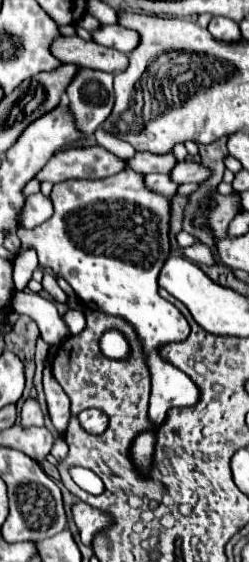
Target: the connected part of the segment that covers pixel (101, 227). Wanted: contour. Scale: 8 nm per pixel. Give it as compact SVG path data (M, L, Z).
M124 169L112 177L96 179L96 181L64 181L56 183L52 193L50 193L52 205L54 205L54 215L44 221L42 225L34 229L18 229L18 237L22 241L22 247L18 253L24 253L26 249L34 249L38 253L38 261L42 269L52 269L54 273L60 273L70 287L74 289L77 297L82 303L92 309L100 309L110 315L120 315L126 321L130 321L142 343L144 351L148 355L150 371L152 375L152 391L150 393L150 409L148 409L148 419L152 423L152 429L142 431L134 437L130 445L130 459L136 467L136 471L142 477L148 477L152 471L154 463L154 445L156 445L156 431L166 419L166 411L170 407L194 407L200 401L200 389L196 383L182 373L180 369L168 365L166 361L160 359L158 347L162 343L170 341L184 341L190 333L190 325L186 317L166 299L158 295L158 273L168 259L170 253L170 241L168 241L168 219L170 219L170 201L168 197L160 197L156 193L148 193L142 183L142 175L134 173L132 169Z

